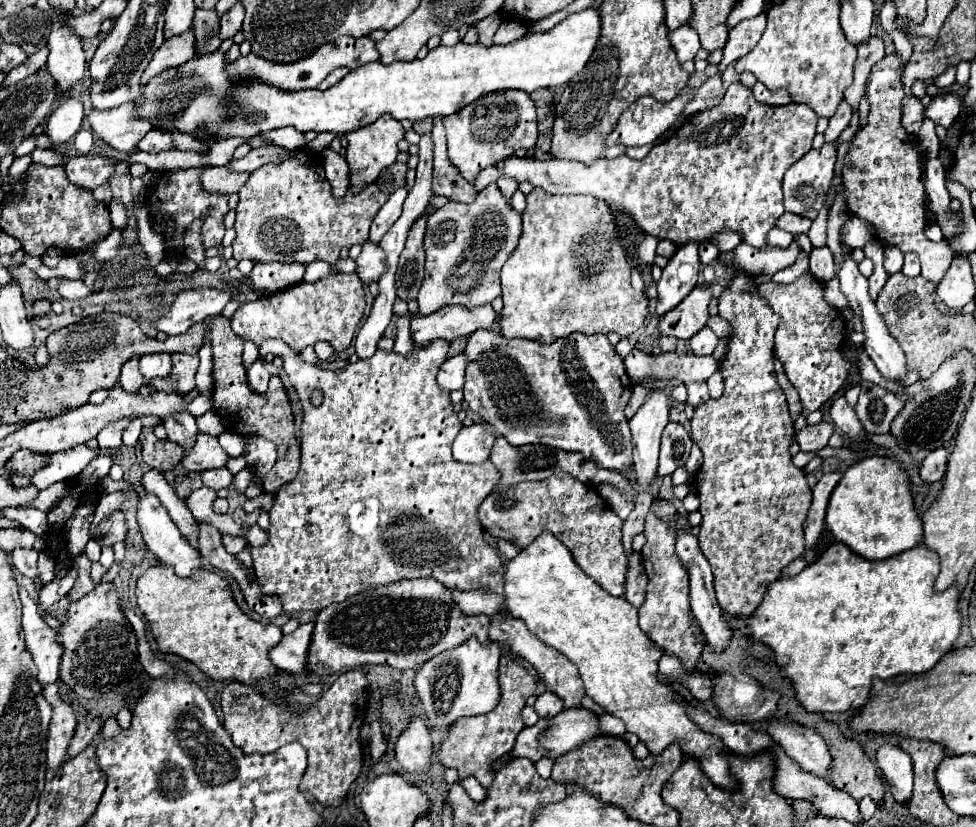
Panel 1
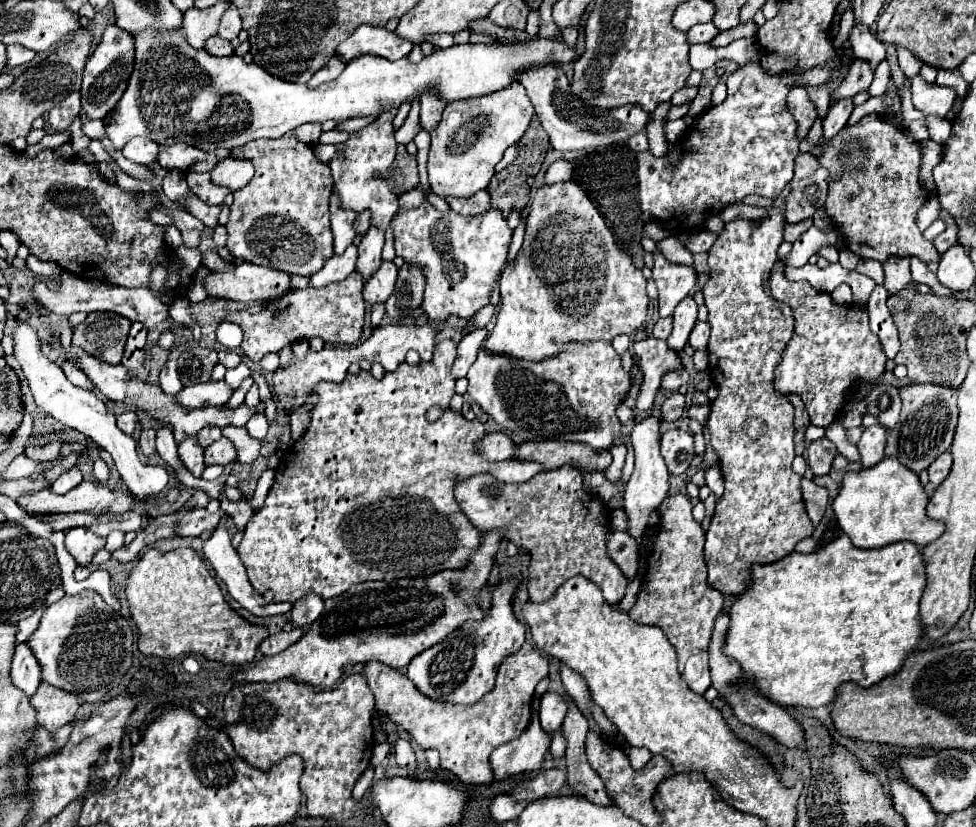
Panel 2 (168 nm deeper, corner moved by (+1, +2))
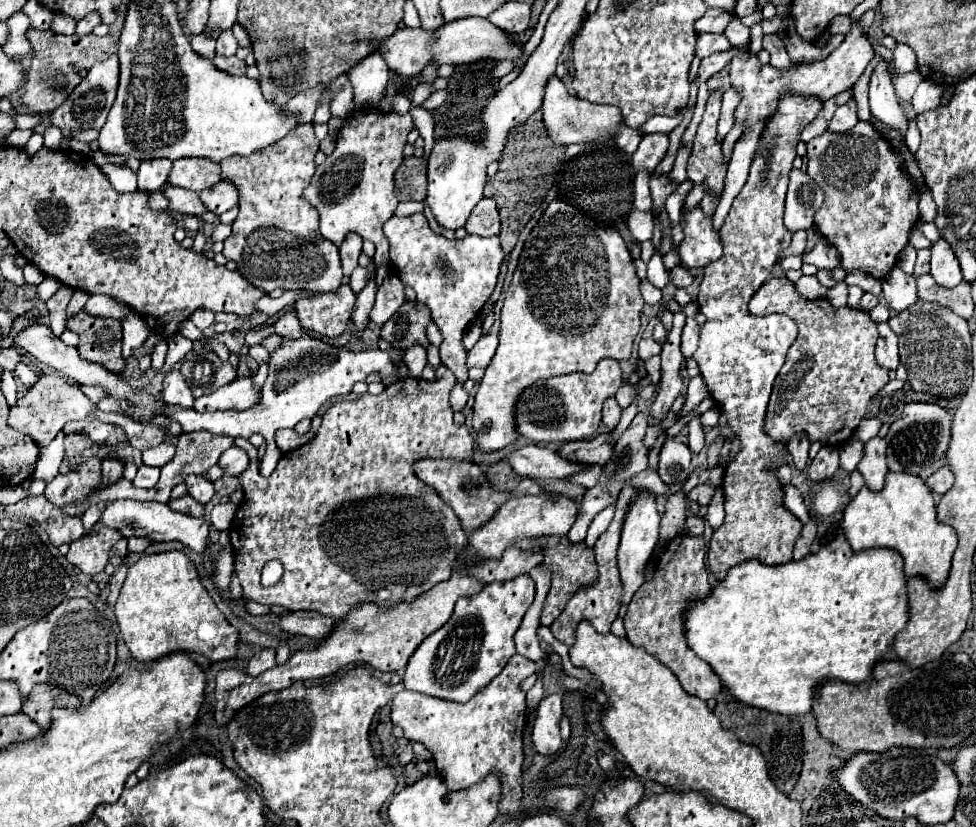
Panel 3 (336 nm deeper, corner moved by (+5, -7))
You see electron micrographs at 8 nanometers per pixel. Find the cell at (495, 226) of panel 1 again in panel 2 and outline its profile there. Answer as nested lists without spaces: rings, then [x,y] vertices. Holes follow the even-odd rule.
[[[422,202],[418,208],[398,210],[392,218],[392,232],[396,254],[422,266],[426,278],[422,308],[430,322],[440,324],[450,316],[470,318],[490,302],[490,288],[506,262],[512,240],[512,232],[496,208],[478,218],[464,218],[454,210],[440,212],[430,202]]]

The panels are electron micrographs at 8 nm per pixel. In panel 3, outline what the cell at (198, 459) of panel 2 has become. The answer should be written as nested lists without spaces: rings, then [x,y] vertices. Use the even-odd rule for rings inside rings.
[[[188,475],[184,483],[188,487],[188,493],[200,503],[208,503],[214,495],[214,485],[208,479],[204,479],[202,475]]]

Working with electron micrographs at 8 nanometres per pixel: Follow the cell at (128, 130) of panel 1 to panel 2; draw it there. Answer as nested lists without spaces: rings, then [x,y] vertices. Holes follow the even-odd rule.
[[[134,138],[134,142],[128,142],[124,146],[124,156],[140,166],[152,166],[158,162],[158,150],[160,146],[156,142],[150,142],[148,138]]]

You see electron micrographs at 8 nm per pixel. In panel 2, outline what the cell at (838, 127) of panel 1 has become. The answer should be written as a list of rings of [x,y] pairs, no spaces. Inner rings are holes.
[[[846,98],[846,100],[842,100],[842,102],[840,102],[840,100],[834,102],[834,104],[830,106],[828,116],[824,118],[824,138],[836,136],[836,134],[846,126],[852,110],[854,110],[854,104],[852,104],[850,98]]]

